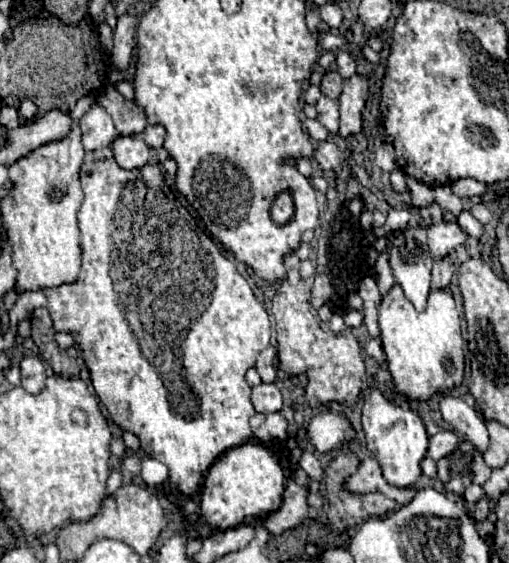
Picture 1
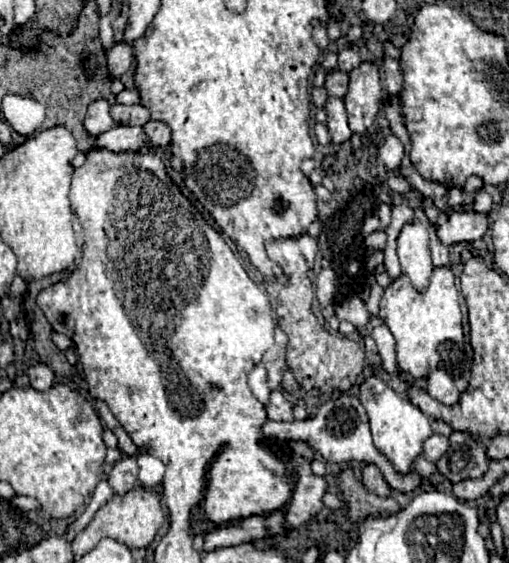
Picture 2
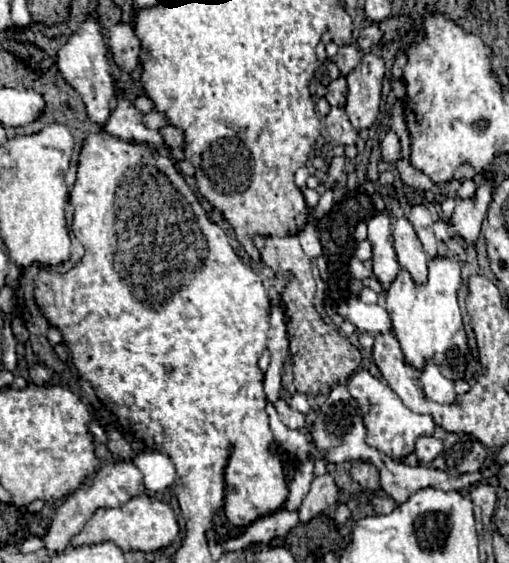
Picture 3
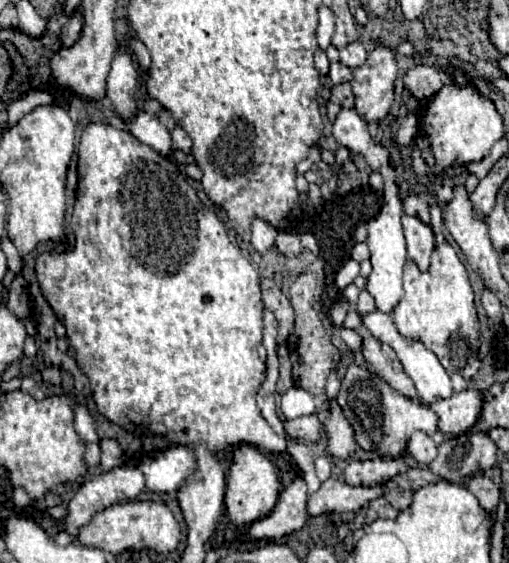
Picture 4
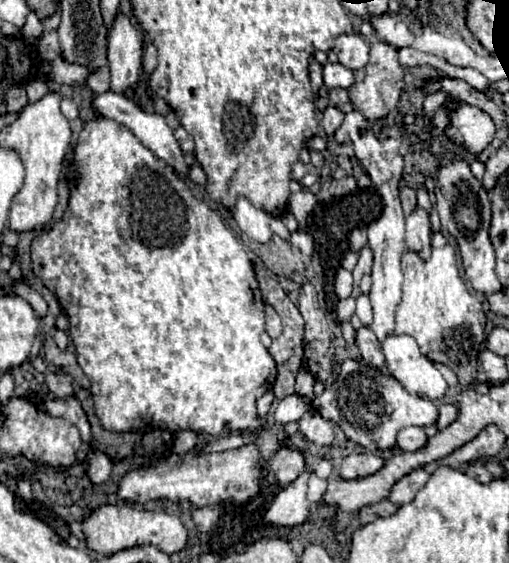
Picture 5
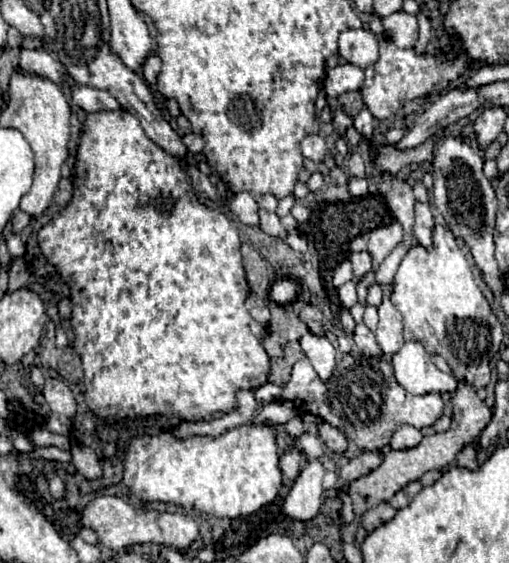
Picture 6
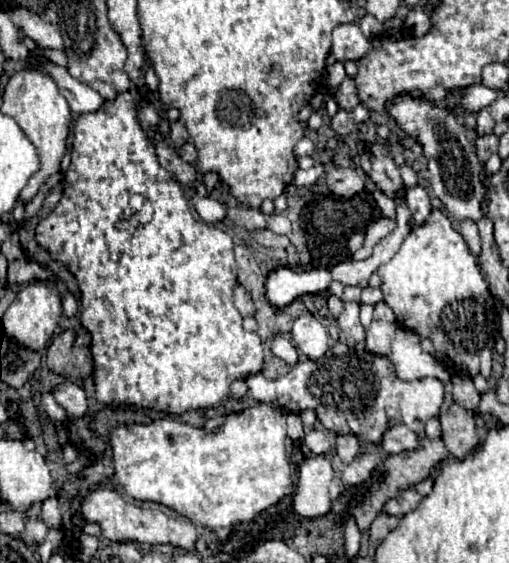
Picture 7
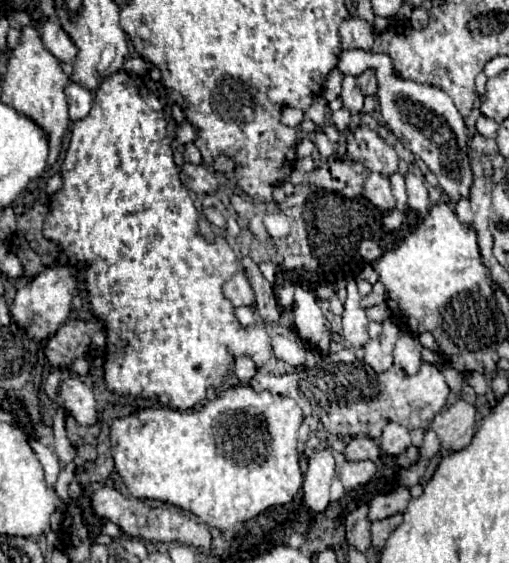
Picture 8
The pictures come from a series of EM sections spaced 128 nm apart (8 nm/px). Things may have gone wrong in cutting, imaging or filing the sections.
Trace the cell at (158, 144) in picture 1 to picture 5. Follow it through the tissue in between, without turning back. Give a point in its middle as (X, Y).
(186, 140)

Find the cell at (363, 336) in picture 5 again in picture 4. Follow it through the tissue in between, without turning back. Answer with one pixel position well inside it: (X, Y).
(382, 359)

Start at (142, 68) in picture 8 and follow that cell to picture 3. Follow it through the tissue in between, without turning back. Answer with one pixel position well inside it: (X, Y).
(126, 123)

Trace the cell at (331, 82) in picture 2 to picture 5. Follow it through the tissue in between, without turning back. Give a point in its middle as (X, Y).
(339, 99)

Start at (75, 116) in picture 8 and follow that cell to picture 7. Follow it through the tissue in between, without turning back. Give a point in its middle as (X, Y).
(83, 100)

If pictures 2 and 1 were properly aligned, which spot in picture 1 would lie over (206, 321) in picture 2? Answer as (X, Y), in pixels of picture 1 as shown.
(209, 322)

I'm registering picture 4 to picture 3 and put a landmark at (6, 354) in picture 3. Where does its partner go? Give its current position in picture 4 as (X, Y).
(12, 352)

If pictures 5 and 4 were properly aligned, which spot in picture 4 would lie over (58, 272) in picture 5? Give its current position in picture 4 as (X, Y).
(59, 271)

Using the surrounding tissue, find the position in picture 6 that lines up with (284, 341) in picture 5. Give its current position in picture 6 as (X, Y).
(278, 337)

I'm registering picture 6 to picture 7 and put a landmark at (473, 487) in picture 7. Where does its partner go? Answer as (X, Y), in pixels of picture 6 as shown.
(471, 483)

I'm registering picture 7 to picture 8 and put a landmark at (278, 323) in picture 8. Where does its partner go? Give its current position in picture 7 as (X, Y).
(272, 320)

